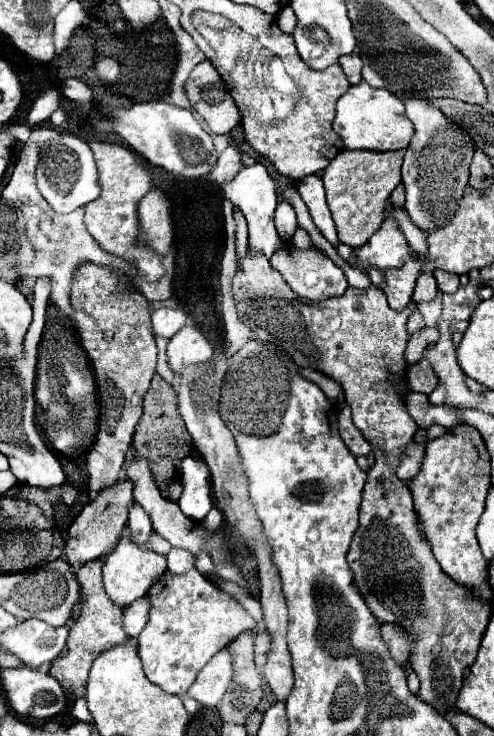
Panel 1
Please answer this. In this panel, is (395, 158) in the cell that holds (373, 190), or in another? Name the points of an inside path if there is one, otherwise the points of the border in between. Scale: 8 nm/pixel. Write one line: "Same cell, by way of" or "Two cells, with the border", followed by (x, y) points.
Same cell, by way of (373, 189), (387, 179)

